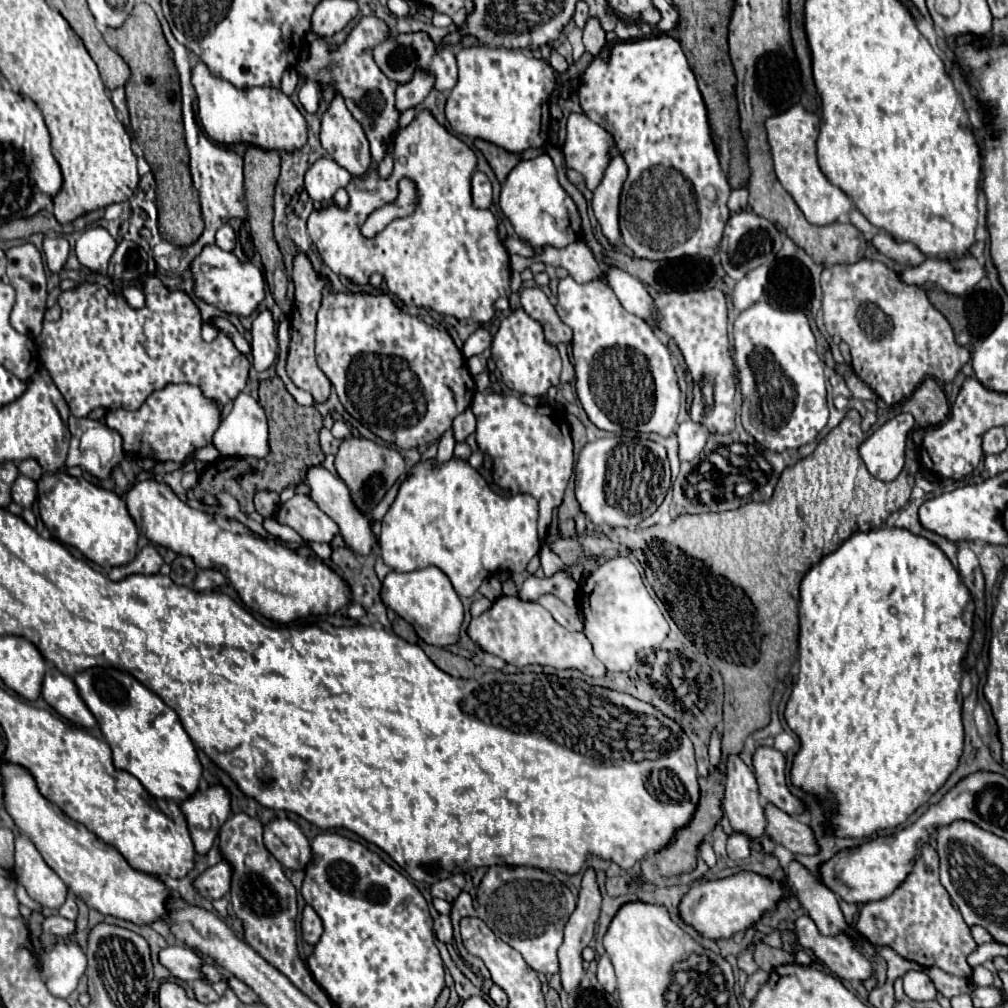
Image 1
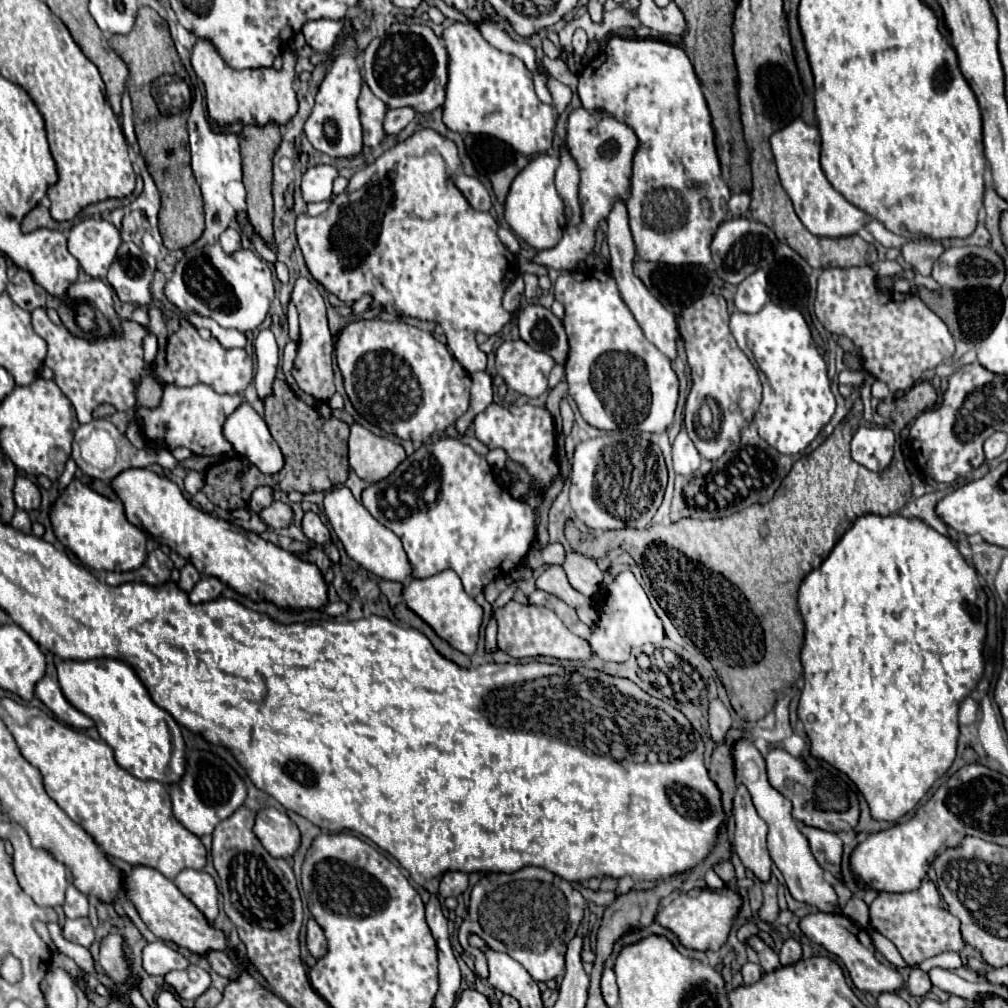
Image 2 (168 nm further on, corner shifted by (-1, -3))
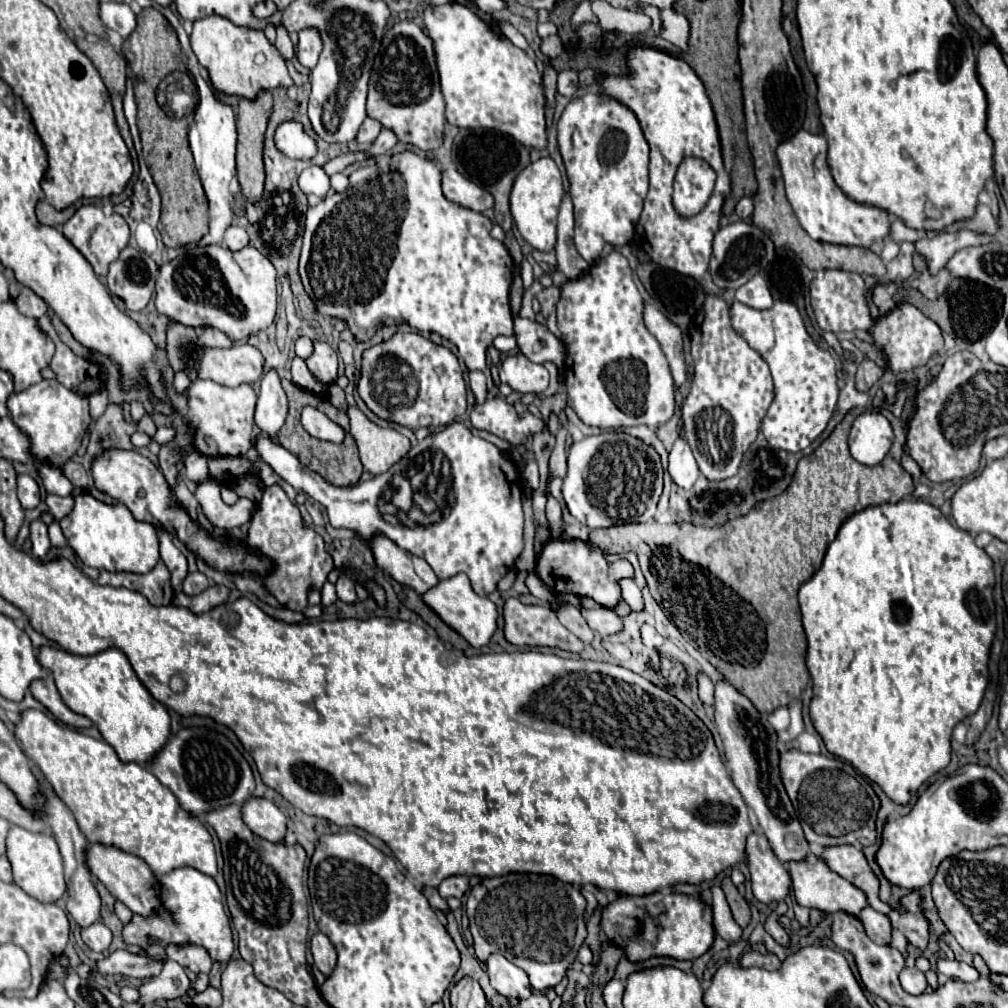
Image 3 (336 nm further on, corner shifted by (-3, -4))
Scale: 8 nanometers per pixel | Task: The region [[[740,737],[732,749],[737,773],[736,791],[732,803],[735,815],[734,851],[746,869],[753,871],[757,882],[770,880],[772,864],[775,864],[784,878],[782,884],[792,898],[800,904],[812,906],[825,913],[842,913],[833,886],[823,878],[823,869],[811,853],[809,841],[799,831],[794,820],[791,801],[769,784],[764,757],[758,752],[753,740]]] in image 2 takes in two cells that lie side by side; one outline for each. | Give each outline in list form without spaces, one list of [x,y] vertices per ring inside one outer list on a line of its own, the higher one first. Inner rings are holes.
[[[748,736],[740,737],[732,749],[732,756],[735,758],[735,768],[737,773],[737,783],[743,783],[751,794],[752,804],[754,804],[759,817],[767,823],[767,848],[775,866],[781,870],[784,878],[782,884],[785,890],[790,892],[792,898],[800,904],[812,906],[814,909],[825,913],[842,913],[839,900],[833,886],[823,878],[823,869],[817,864],[817,860],[811,853],[809,841],[799,831],[798,823],[794,820],[791,801],[769,784],[766,763],[764,757],[758,752],[753,740]]]
[[[737,783],[732,803],[735,815],[734,851],[746,869],[753,871],[757,882],[770,880],[772,861],[767,848],[767,823],[759,817],[751,794],[743,783]]]

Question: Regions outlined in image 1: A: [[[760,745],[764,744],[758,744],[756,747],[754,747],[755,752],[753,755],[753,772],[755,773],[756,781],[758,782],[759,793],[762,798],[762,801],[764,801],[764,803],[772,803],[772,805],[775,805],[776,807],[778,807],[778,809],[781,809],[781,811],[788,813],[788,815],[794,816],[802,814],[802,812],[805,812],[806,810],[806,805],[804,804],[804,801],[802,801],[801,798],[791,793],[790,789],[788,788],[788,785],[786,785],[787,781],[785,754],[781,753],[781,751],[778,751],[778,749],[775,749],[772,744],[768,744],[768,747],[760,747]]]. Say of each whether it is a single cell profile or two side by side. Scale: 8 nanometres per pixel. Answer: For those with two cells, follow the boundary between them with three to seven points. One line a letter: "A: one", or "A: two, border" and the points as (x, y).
A: one

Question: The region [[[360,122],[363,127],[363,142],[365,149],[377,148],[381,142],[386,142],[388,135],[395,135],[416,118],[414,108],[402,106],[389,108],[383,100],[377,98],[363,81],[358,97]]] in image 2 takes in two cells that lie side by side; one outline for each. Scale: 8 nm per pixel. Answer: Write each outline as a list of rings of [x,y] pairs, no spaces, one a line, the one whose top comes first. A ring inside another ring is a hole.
[[[363,81],[360,96],[358,97],[360,122],[363,127],[363,142],[365,149],[377,148],[381,142],[386,142],[387,135],[384,131],[384,120],[390,110],[383,100],[377,98]]]
[[[402,106],[399,108],[390,108],[385,115],[384,131],[386,135],[395,135],[403,131],[403,128],[416,118],[414,108]]]

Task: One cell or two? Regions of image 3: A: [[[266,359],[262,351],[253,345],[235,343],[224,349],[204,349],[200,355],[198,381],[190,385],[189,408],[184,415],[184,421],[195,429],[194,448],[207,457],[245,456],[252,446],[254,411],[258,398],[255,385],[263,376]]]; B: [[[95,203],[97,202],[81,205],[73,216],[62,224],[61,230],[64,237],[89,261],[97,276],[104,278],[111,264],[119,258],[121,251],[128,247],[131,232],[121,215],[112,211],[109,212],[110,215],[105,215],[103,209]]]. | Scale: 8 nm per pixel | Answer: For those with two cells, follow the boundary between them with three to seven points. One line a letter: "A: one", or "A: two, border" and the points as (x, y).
A: two, border (200, 378), (208, 378), (227, 386), (236, 386), (242, 383), (254, 385)
B: one

